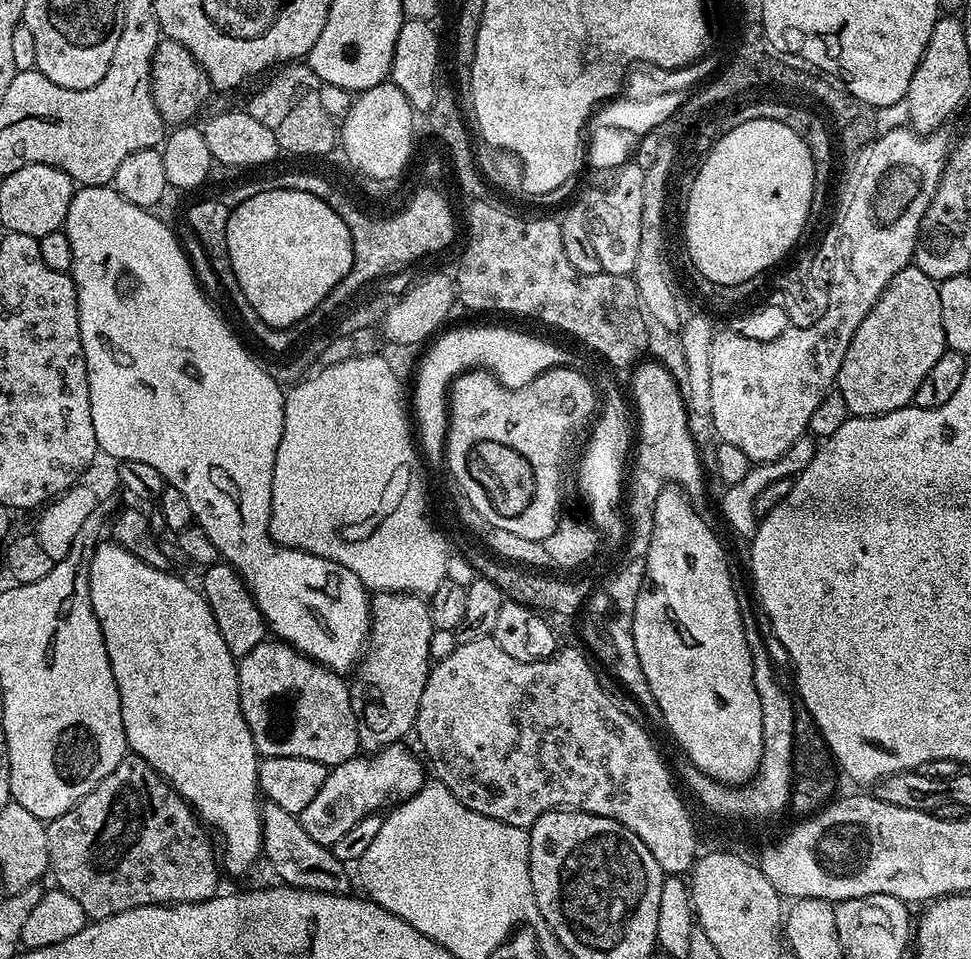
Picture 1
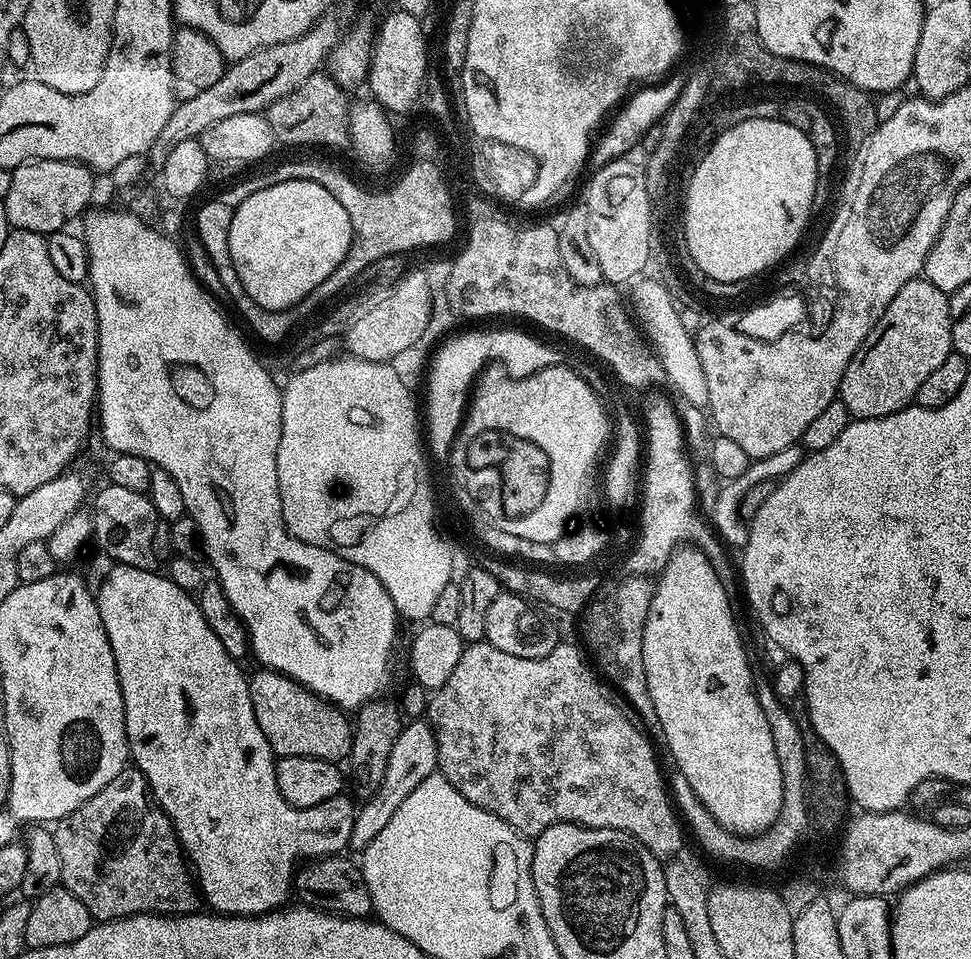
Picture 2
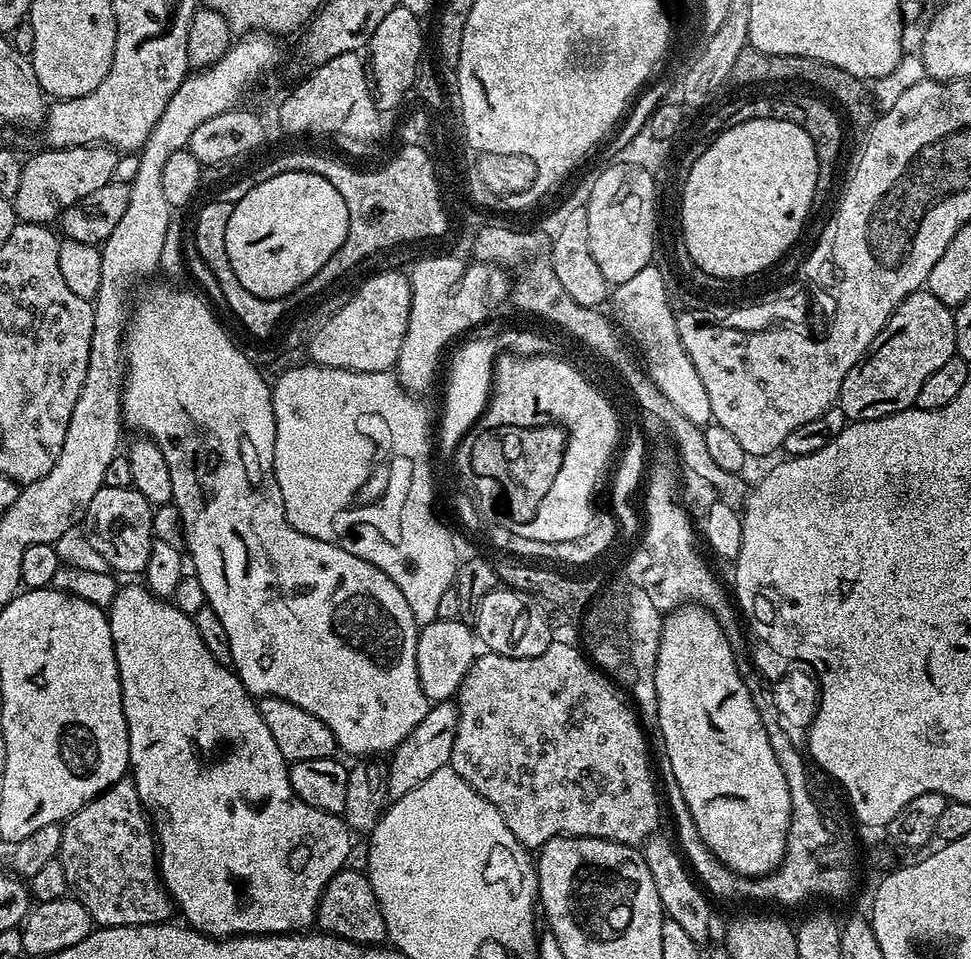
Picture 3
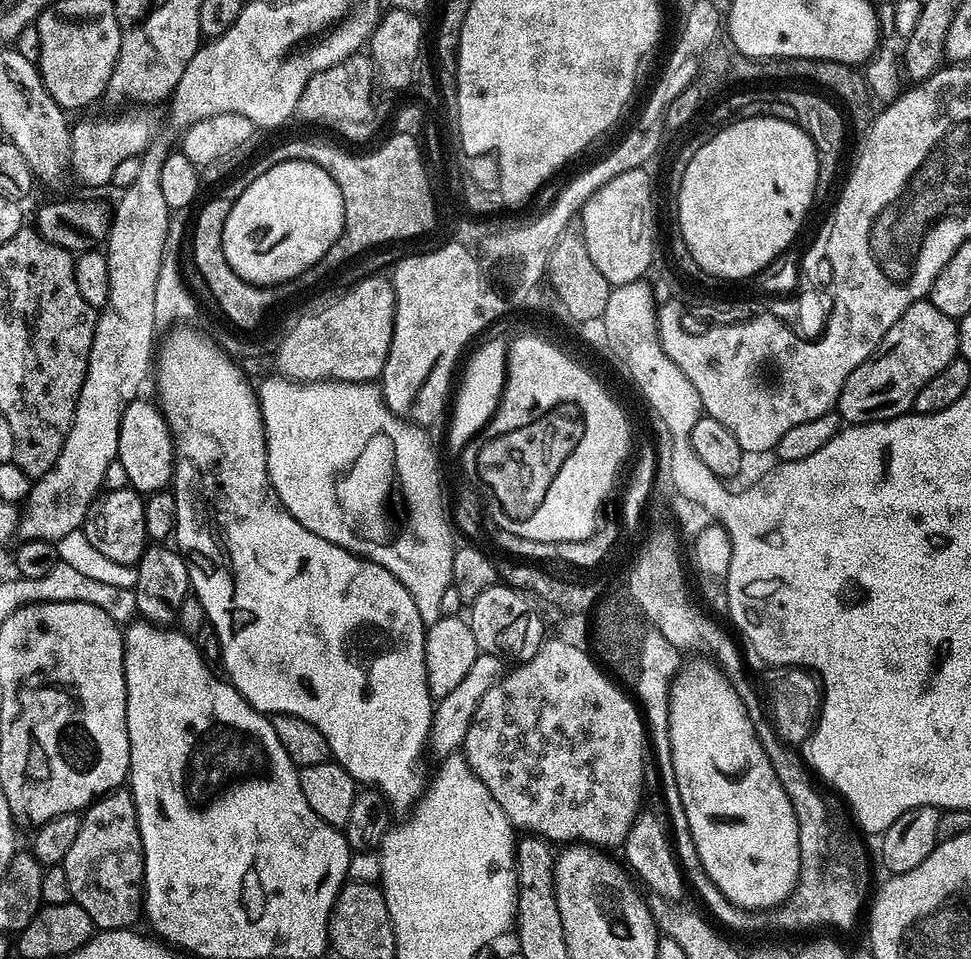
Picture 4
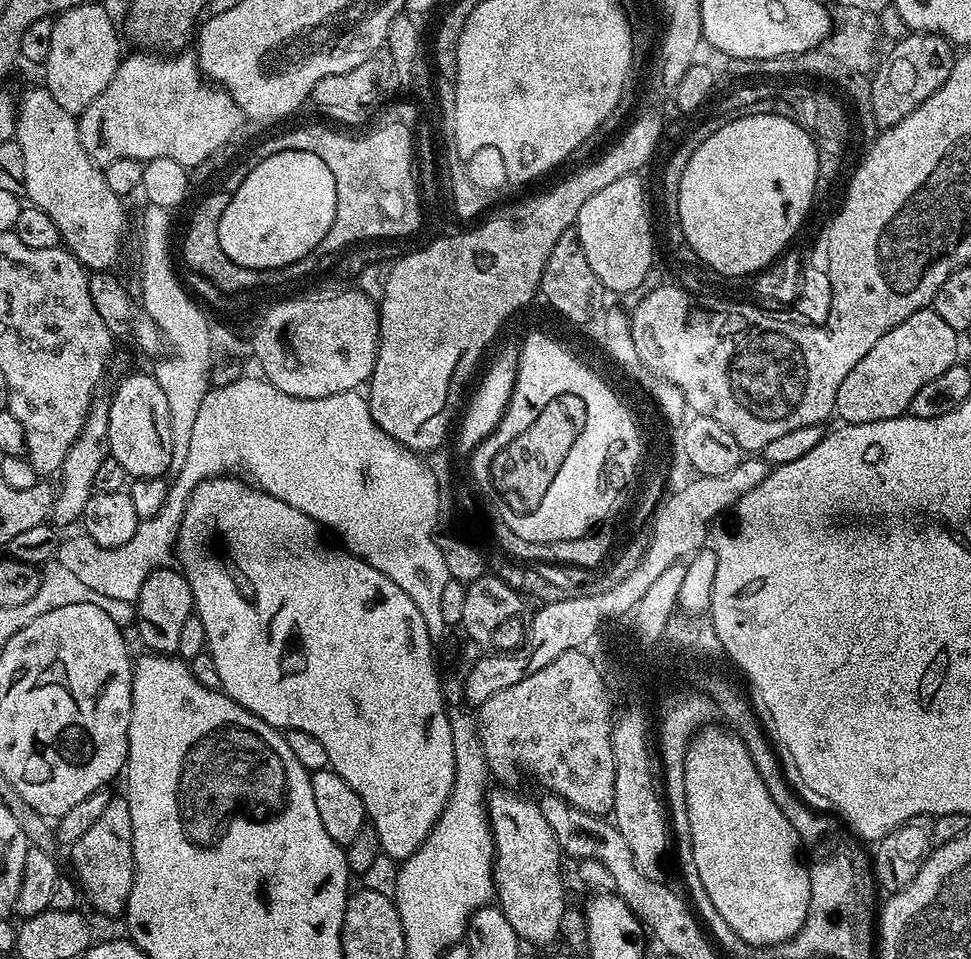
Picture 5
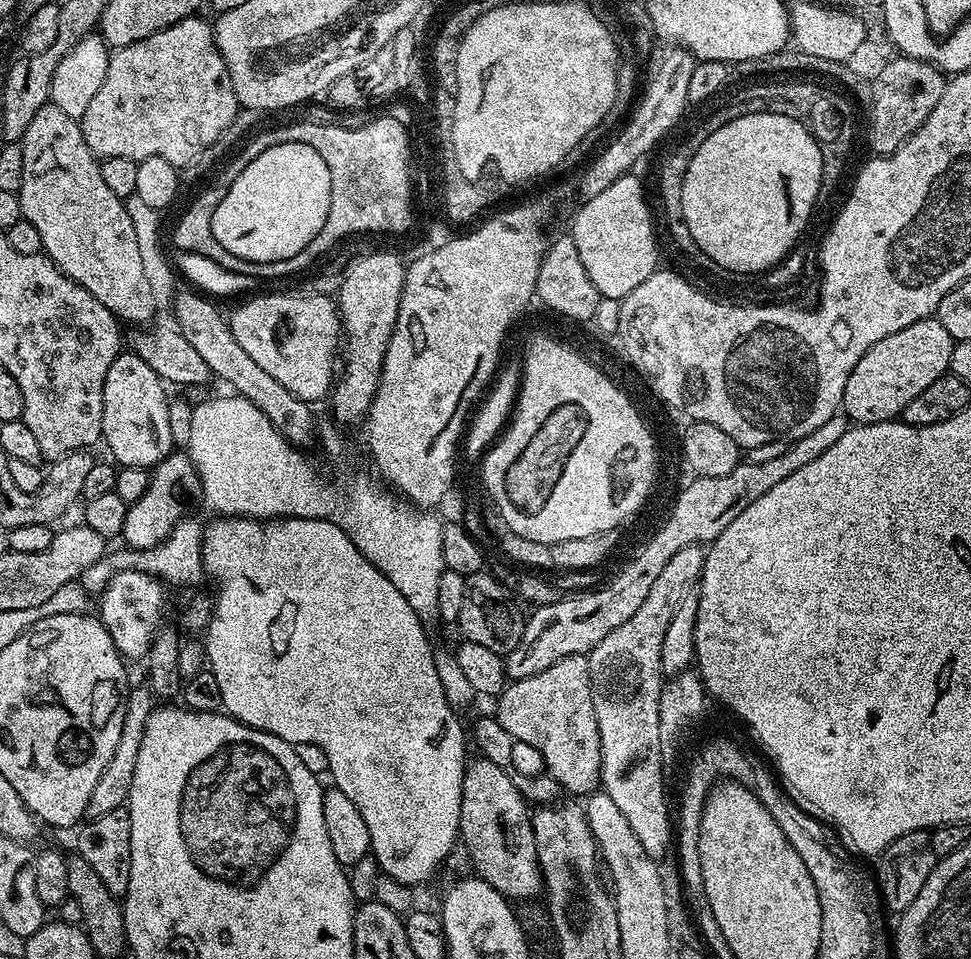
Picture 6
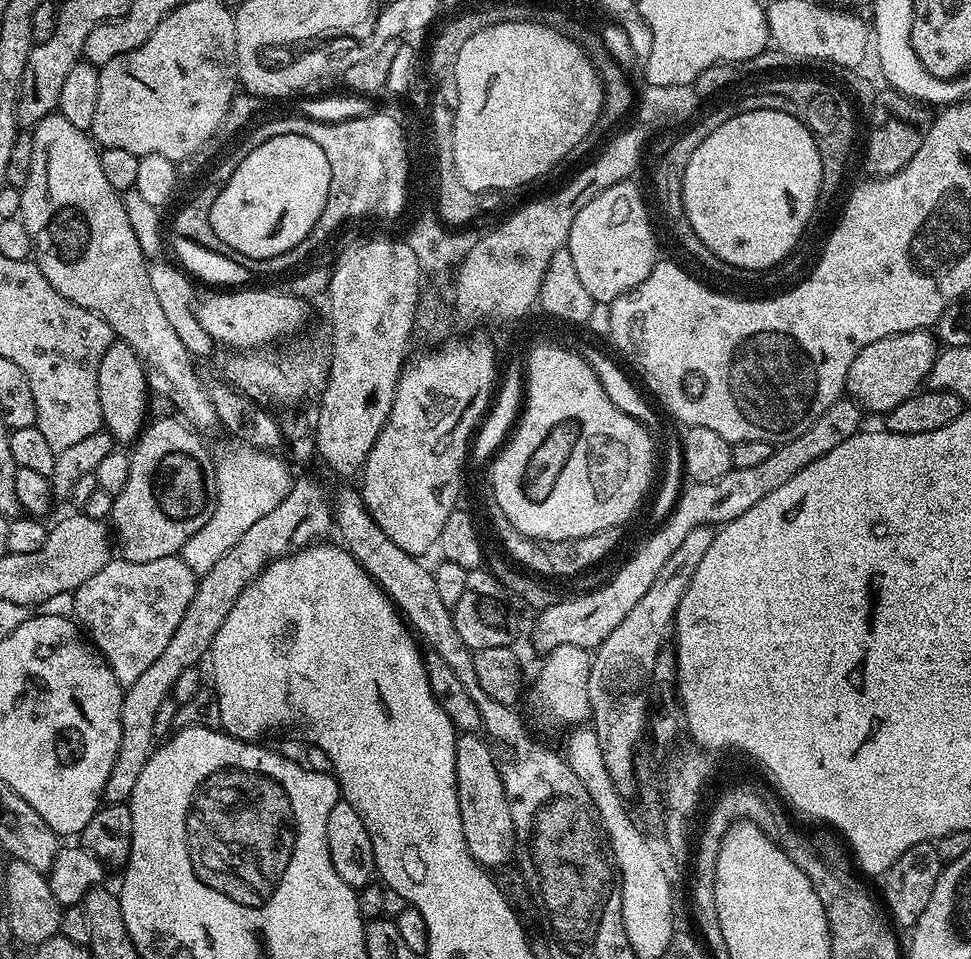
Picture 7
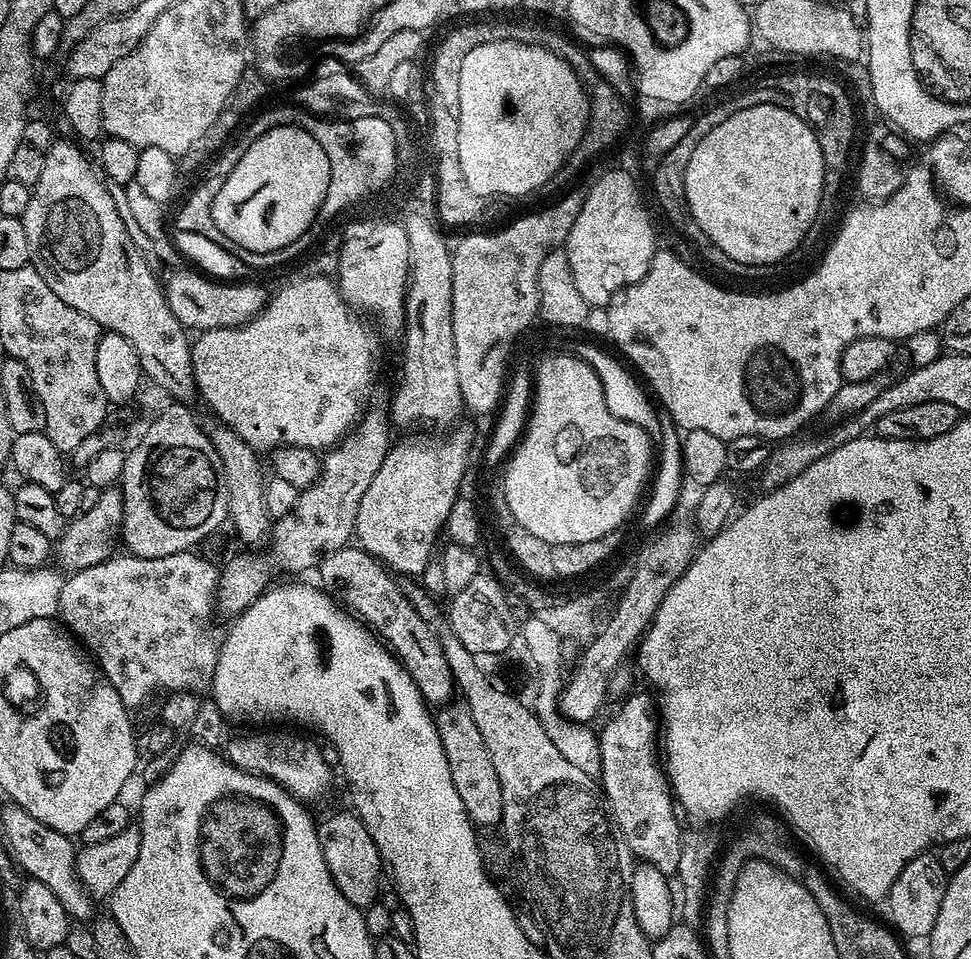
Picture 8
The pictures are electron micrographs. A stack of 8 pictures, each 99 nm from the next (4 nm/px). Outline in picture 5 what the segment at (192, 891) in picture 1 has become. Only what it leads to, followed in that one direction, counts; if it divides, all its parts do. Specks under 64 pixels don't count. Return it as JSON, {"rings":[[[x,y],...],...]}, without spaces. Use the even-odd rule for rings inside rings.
{"rings":[[[113,798],[106,806],[105,812],[96,819],[94,826],[90,826],[90,830],[86,830],[86,834],[82,834],[82,838],[78,838],[78,842],[71,845],[70,852],[72,852],[72,866],[76,870],[74,876],[78,881],[83,899],[85,901],[89,900],[92,903],[93,910],[101,912],[104,916],[123,917],[128,906],[130,890],[134,886],[134,874],[136,873],[130,806],[127,799]]]}

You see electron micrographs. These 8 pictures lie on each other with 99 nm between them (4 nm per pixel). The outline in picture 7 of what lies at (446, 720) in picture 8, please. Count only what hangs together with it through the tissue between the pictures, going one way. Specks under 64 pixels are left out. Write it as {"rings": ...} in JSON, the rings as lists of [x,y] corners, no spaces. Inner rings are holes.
{"rings":[[[475,732],[457,735],[456,753],[454,754],[454,770],[456,771],[456,793],[458,794],[458,810],[462,818],[462,834],[466,838],[466,846],[478,863],[489,870],[500,870],[508,859],[513,859],[516,852],[516,831],[514,818],[510,818],[510,801],[506,798],[504,783],[500,777],[499,763],[492,761],[492,752],[488,749],[489,741]]]}

